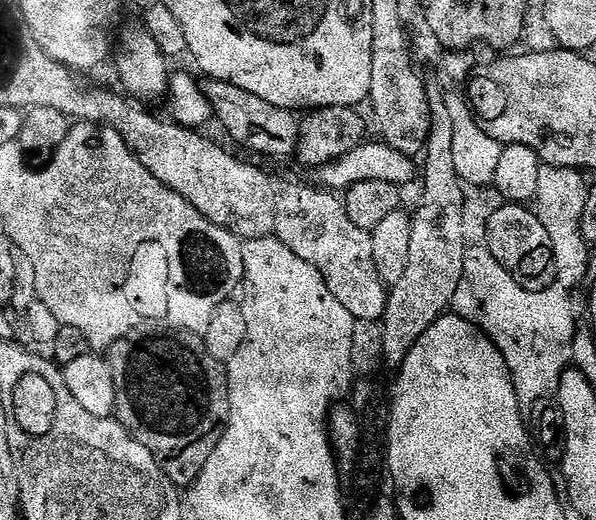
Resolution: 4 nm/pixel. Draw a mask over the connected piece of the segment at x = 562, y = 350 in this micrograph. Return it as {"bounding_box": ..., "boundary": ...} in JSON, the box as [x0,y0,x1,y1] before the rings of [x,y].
{"bounding_box":[452,249,577,405],"boundary":[[[481,249],[481,251],[470,250],[465,257],[465,277],[459,287],[459,293],[453,298],[452,310],[460,317],[460,319],[466,319],[469,323],[474,323],[485,336],[492,341],[495,346],[503,353],[503,359],[507,361],[507,367],[509,369],[509,375],[513,378],[513,384],[515,385],[515,391],[519,397],[519,401],[522,405],[532,404],[534,401],[542,397],[556,396],[562,379],[566,375],[566,372],[570,370],[573,363],[573,352],[575,350],[575,344],[573,344],[573,338],[577,335],[577,315],[573,312],[573,303],[564,295],[563,292],[557,291],[558,289],[550,289],[548,291],[528,291],[523,285],[519,285],[515,281],[515,277],[511,273],[507,273],[507,269],[503,269],[503,265],[499,265],[499,261],[495,261],[495,257],[487,249]]]}

